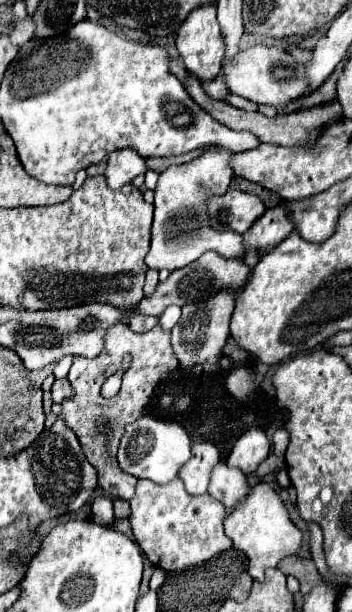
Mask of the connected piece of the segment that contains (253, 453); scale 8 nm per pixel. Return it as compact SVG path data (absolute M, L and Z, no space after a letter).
M248 429L232 447L226 465L250 475L270 453L270 439L262 429Z

